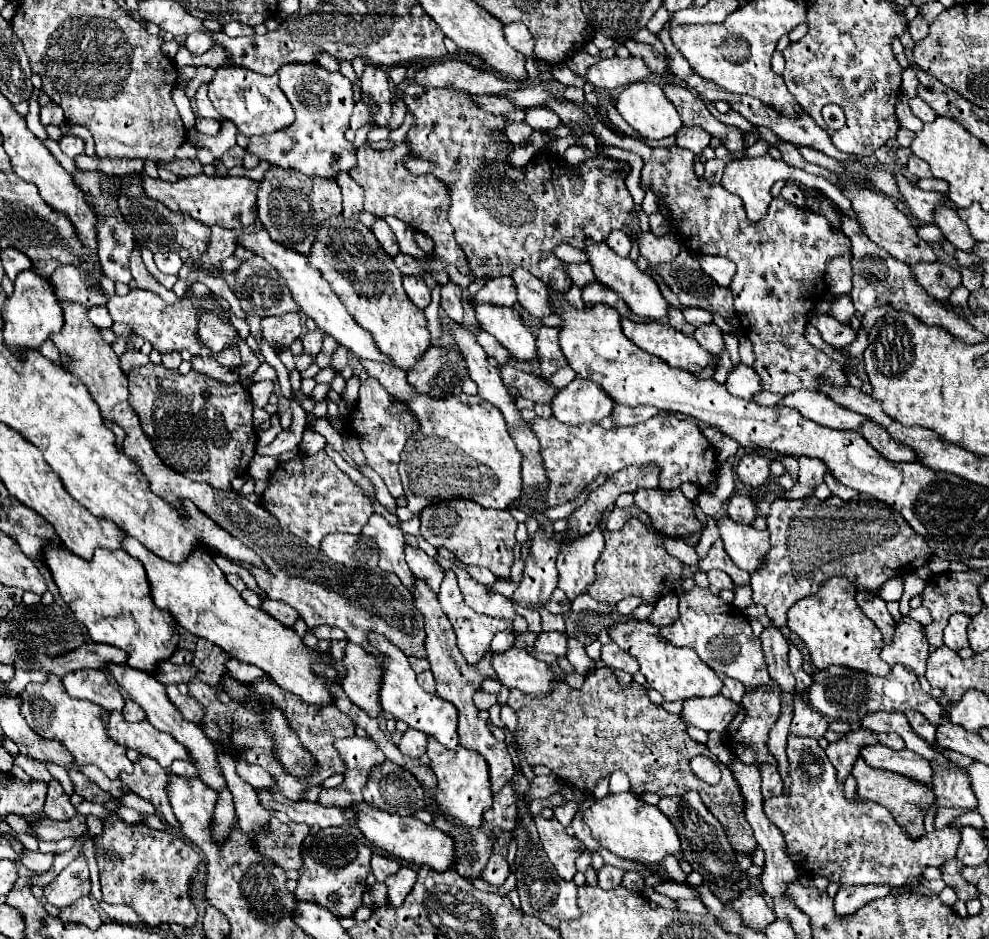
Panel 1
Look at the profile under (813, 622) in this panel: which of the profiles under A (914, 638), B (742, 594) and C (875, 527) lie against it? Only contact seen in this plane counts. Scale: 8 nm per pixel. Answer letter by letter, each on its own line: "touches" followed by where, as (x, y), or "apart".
A: touches (882, 658)
B: apart
C: touches (817, 591)

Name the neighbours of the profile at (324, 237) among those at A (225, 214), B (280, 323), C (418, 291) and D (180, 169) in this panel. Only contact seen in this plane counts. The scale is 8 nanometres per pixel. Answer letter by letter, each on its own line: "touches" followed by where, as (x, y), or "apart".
A: apart
B: apart
C: touches (408, 295)
D: apart

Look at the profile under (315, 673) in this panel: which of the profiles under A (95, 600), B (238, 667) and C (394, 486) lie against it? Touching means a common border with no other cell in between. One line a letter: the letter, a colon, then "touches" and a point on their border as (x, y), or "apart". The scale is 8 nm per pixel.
A: touches (148, 586)
B: touches (253, 664)
C: apart

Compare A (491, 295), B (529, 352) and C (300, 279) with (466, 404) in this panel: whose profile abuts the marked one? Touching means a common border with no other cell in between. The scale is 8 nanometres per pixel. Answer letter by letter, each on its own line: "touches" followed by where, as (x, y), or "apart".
A: apart
B: apart
C: touches (378, 361)

